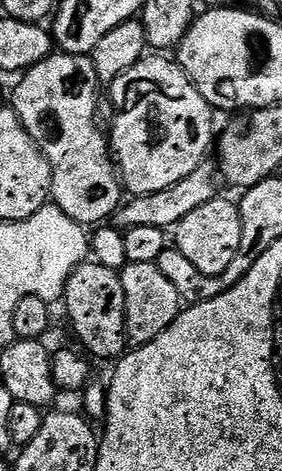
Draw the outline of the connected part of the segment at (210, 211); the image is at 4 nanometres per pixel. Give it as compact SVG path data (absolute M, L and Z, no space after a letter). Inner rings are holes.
M222 197L205 201L205 205L201 205L198 209L193 209L193 213L189 213L188 216L181 217L181 221L173 228L174 250L179 251L181 257L185 257L185 261L189 261L189 265L193 265L193 269L197 269L206 275L225 273L225 269L229 269L229 265L233 265L233 257L239 255L242 240L243 212L240 204L236 200L234 203L233 200L222 199Z

